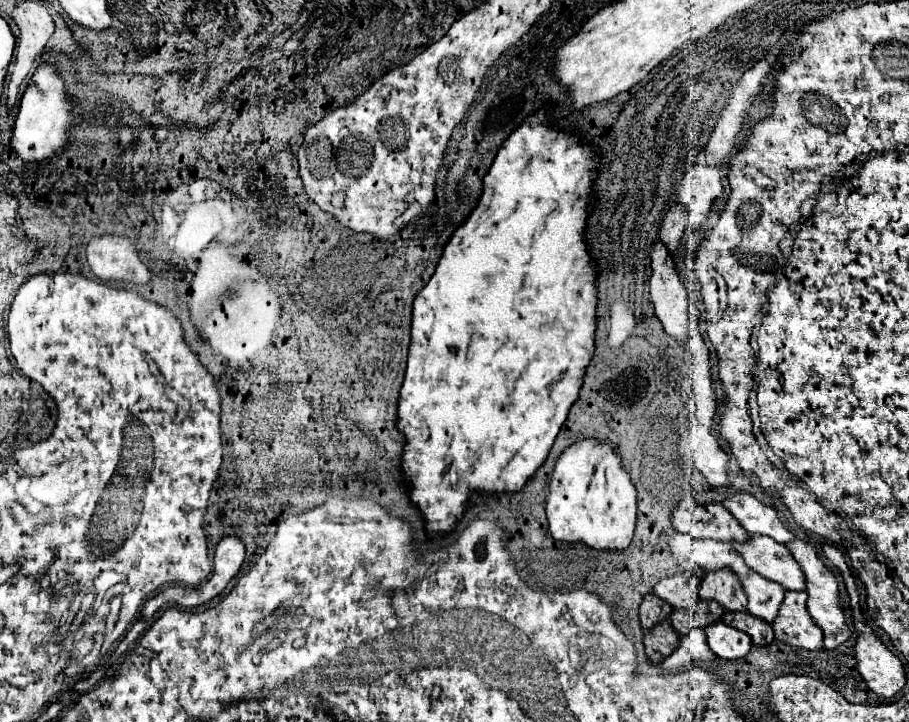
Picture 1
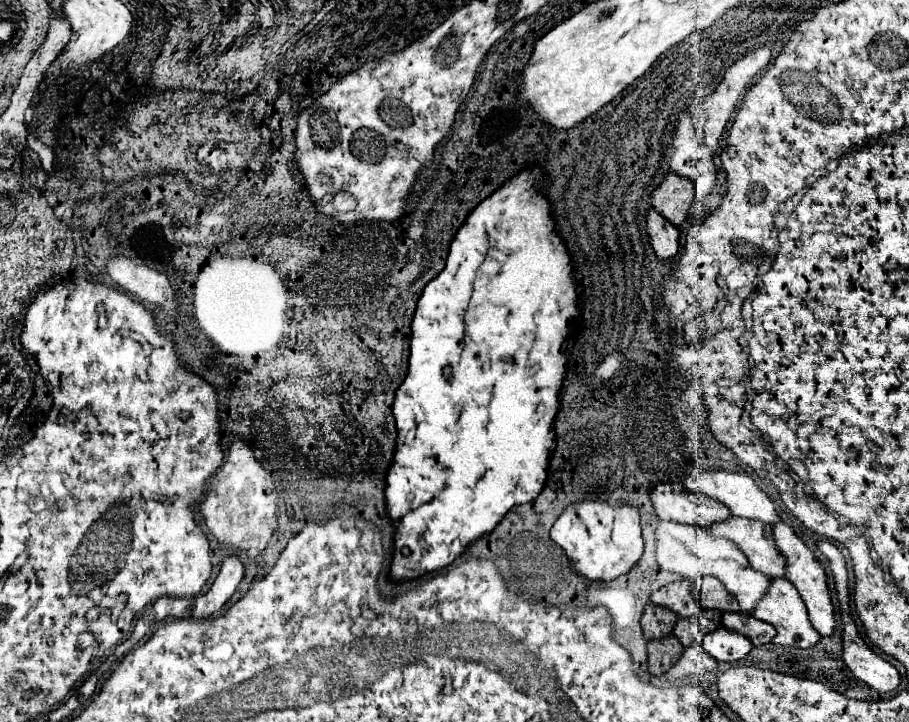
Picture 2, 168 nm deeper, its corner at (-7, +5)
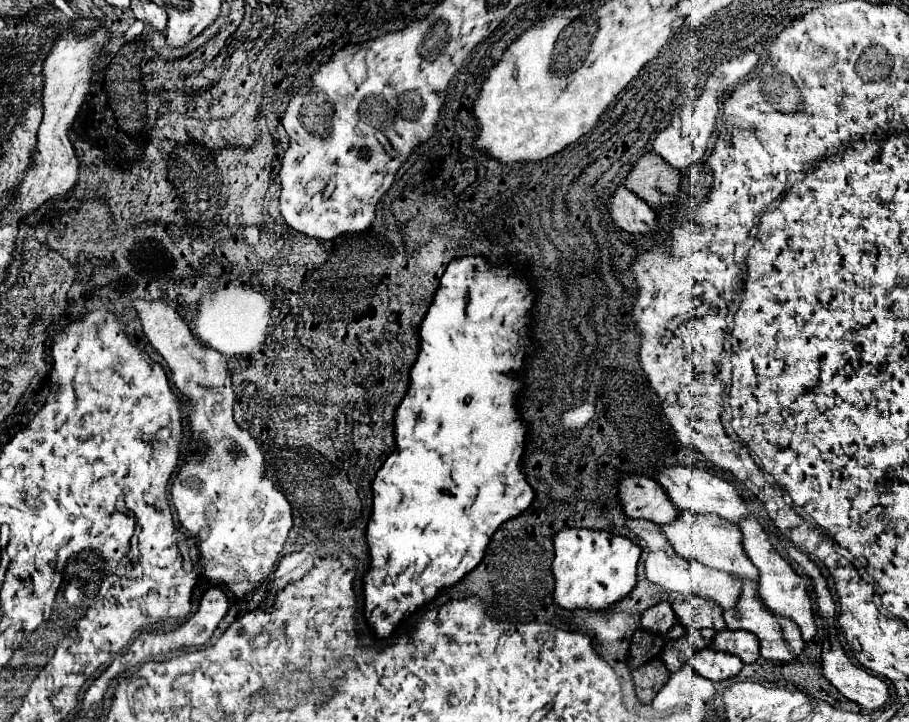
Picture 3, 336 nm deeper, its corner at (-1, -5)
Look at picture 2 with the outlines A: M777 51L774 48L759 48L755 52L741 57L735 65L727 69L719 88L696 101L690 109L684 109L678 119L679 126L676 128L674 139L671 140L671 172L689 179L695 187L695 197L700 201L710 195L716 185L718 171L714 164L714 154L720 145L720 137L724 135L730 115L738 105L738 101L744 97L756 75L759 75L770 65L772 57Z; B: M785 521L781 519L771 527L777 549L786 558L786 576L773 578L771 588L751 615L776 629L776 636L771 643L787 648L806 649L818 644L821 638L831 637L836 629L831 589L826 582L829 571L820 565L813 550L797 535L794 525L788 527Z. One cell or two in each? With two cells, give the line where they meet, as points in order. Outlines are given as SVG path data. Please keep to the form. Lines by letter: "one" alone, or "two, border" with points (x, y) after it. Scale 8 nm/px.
A: one
B: two, border (785, 578), (797, 590), (806, 607), (809, 621), (821, 637)

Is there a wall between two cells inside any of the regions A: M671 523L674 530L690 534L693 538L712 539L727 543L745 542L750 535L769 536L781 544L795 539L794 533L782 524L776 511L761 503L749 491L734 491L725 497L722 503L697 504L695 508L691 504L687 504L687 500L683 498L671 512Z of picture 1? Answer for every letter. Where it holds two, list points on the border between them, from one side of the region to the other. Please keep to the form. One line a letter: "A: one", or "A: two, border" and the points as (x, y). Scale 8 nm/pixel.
A: two, border (722, 503), (735, 519), (749, 535)

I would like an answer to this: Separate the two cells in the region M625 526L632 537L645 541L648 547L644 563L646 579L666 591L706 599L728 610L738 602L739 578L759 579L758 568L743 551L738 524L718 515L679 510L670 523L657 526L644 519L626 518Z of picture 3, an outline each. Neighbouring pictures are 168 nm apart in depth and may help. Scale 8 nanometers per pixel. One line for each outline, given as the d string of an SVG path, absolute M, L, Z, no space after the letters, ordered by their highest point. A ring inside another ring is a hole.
M679 510L679 515L675 516L670 523L659 525L659 530L662 531L663 538L667 539L667 543L670 543L674 551L684 559L702 563L702 566L724 571L738 578L749 578L753 581L759 579L758 568L750 562L750 559L747 559L743 551L738 524L712 513Z
M625 519L625 526L631 532L632 537L645 541L648 547L648 557L644 563L644 573L649 583L664 588L666 591L676 591L682 595L692 595L695 598L706 599L707 602L716 603L723 610L732 608L738 602L740 582L735 575L724 573L724 571L712 570L711 567L702 566L702 563L691 562L684 559L678 552L674 551L657 524L644 519Z

